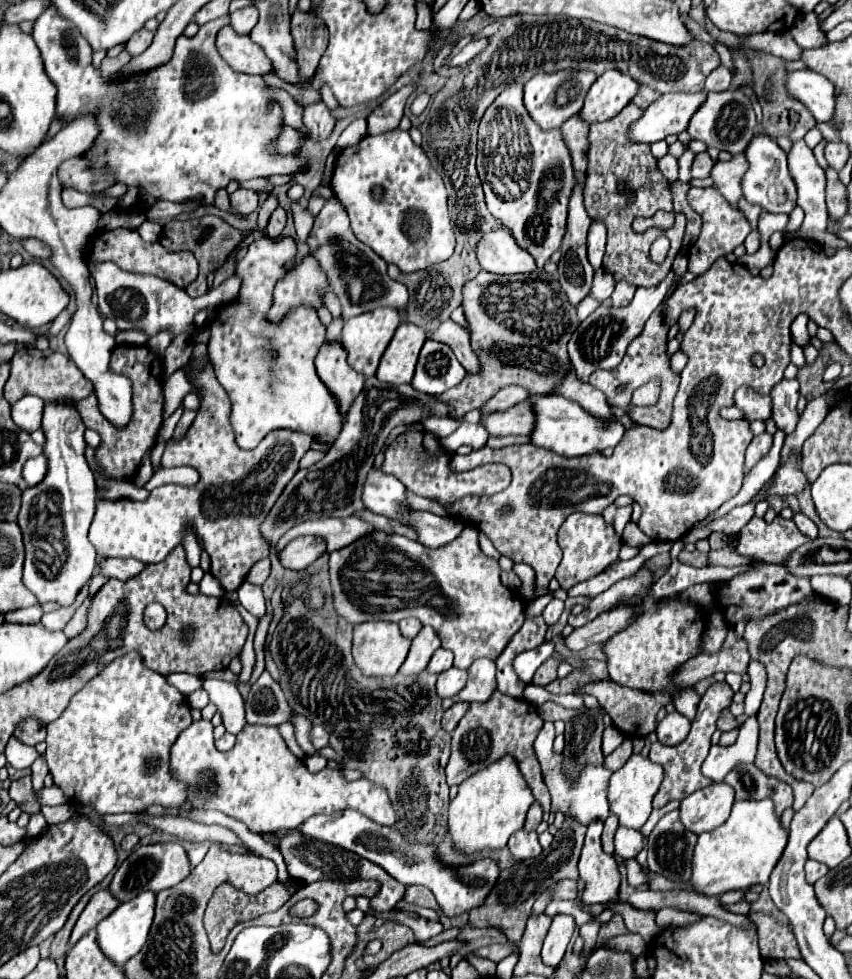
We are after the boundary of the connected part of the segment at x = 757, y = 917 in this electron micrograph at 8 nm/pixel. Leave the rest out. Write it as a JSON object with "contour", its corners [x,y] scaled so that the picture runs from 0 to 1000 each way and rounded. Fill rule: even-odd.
{"contour":[[[883,933],[880,939],[890,947],[894,980],[923,980],[923,978],[941,980],[934,959],[930,957],[930,949],[925,945],[913,945],[897,933]]]}

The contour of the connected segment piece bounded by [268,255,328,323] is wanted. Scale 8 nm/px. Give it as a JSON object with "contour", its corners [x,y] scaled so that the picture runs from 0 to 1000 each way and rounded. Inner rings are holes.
{"contour":[[[359,260],[352,269],[347,269],[338,281],[333,281],[322,295],[322,312],[315,320],[315,326],[326,330],[331,322],[347,312],[364,312],[373,316],[378,305],[373,303],[376,297],[383,297],[385,289],[380,277],[376,275],[369,260]]]}

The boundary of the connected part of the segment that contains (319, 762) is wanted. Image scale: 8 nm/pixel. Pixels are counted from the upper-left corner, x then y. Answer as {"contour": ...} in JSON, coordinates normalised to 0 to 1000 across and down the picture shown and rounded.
{"contour":[[[362,772],[357,780],[365,790],[372,790],[384,782],[384,775],[378,772]]]}

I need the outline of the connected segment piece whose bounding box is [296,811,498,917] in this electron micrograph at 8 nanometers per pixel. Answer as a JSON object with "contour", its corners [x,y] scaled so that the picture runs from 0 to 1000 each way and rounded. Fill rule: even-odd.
{"contour":[[[418,828],[366,832],[352,845],[347,845],[347,849],[362,857],[371,857],[371,859],[380,859],[380,861],[408,867],[446,884],[451,890],[455,890],[465,900],[474,904],[500,904],[512,914],[512,920],[516,922],[521,935],[526,937],[556,928],[563,920],[568,920],[568,916],[577,908],[577,902],[582,902],[582,896],[585,896],[585,884],[575,877],[559,879],[540,888],[526,888],[509,877],[509,863],[479,863],[479,859],[474,859],[469,851],[465,851],[460,845],[451,845],[439,839],[432,839],[432,835]]]}

